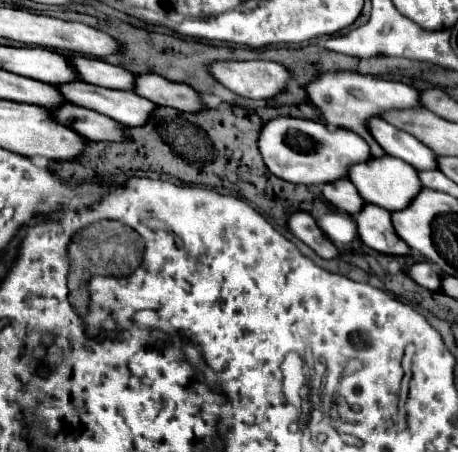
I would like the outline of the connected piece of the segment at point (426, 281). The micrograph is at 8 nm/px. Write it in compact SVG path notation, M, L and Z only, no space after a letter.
M420 262L420 264L412 264L410 266L410 272L414 282L418 282L420 286L428 288L428 290L442 290L440 286L440 276L442 272L434 266L434 264L428 264L428 262Z

